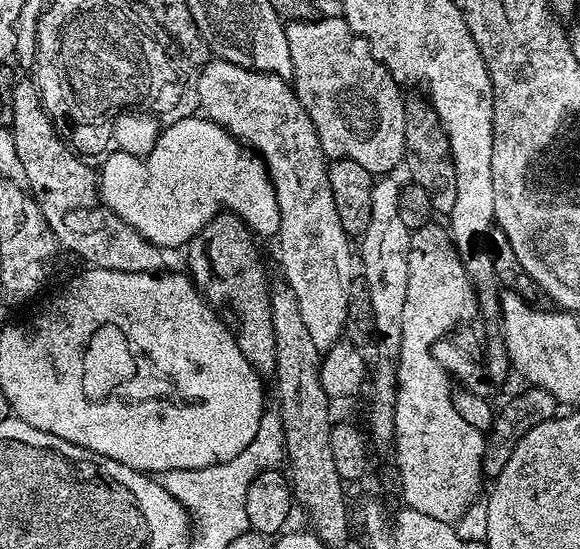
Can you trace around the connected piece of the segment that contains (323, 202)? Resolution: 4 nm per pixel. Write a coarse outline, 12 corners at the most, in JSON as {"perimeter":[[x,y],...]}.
{"perimeter":[[218,58],[204,118],[269,170],[283,278],[324,353],[355,251],[315,125],[278,75]]}

